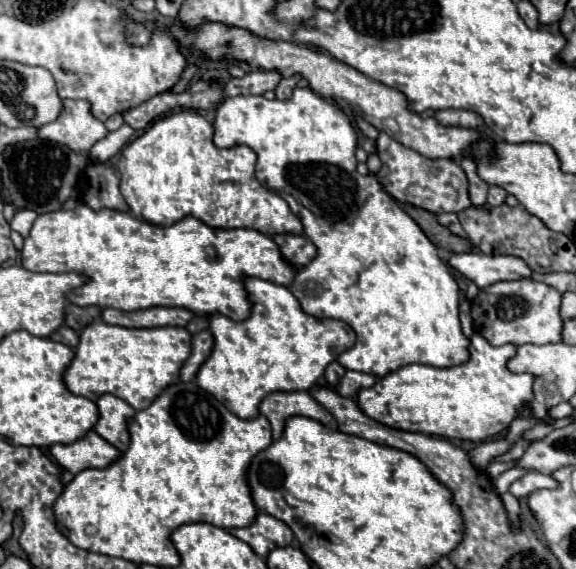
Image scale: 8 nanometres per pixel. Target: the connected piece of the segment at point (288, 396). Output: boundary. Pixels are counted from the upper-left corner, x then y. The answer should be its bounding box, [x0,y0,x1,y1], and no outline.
[259,391,337,439]

